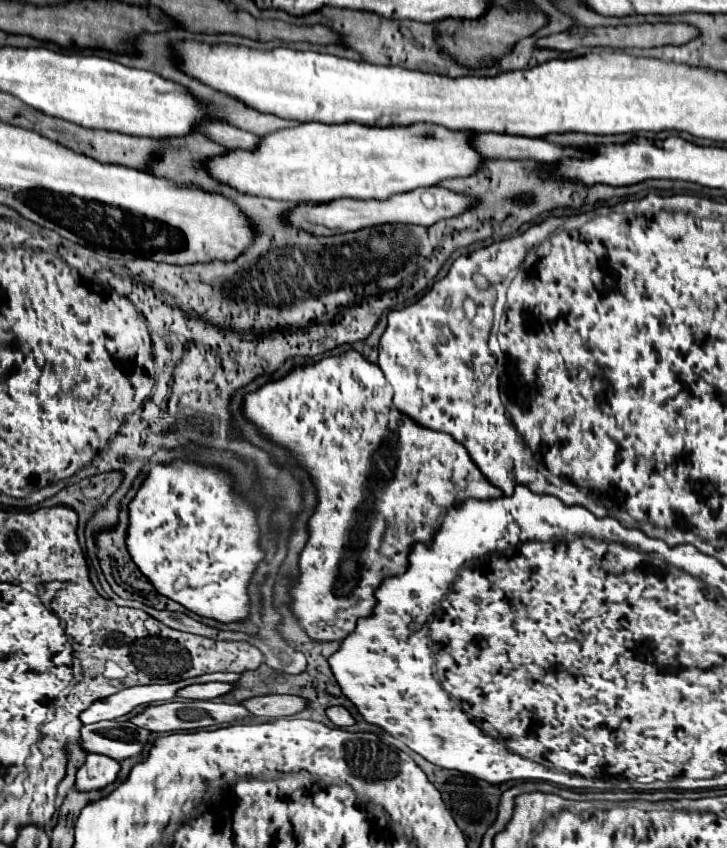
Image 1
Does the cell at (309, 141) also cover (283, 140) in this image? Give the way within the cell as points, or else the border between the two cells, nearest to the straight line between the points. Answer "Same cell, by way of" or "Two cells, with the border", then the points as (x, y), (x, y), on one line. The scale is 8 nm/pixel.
Same cell, by way of (295, 142)

